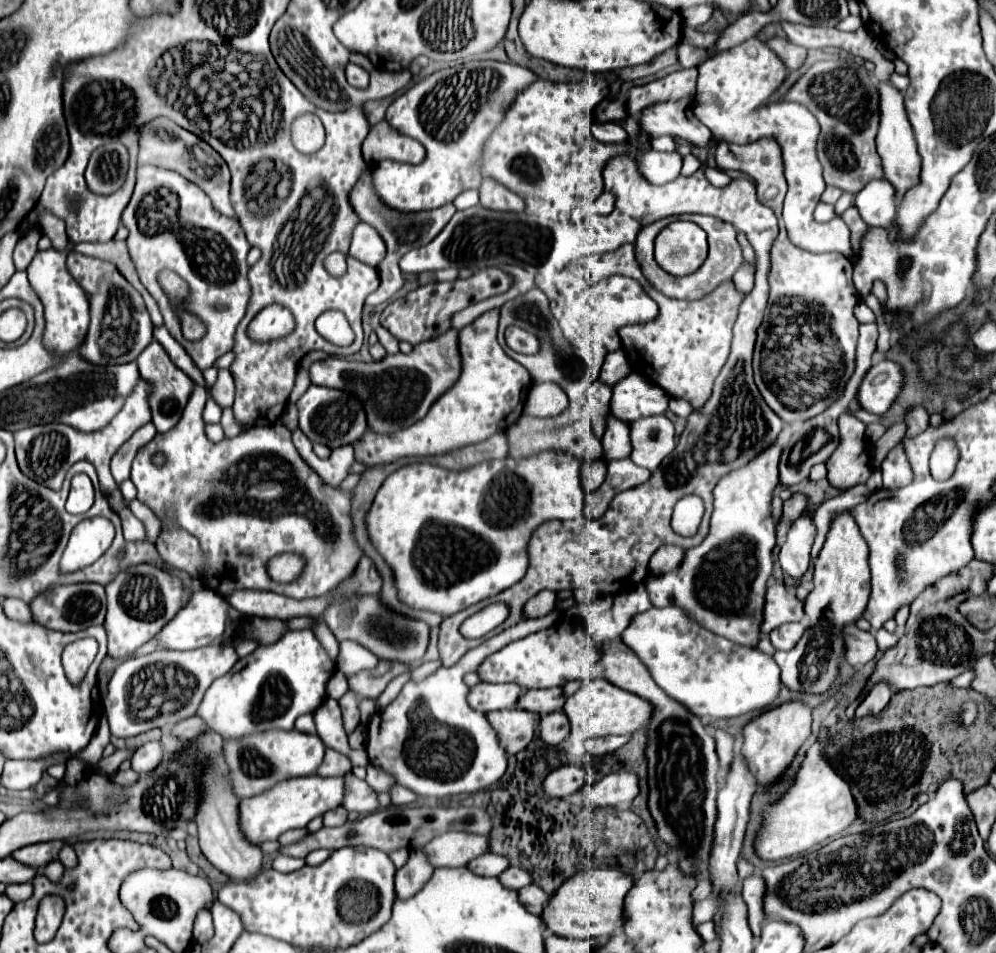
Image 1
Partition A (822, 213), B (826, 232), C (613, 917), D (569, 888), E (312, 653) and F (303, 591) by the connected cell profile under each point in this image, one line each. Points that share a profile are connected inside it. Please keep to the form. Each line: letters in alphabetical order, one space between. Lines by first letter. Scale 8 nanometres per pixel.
A
B
C D
E
F

